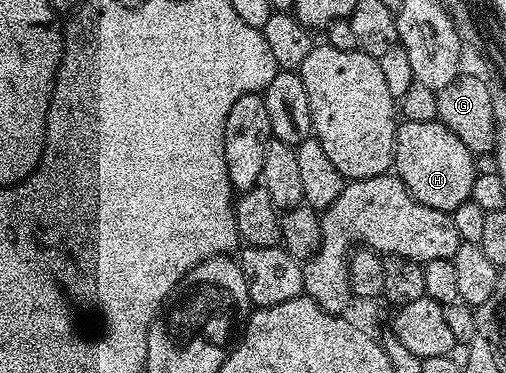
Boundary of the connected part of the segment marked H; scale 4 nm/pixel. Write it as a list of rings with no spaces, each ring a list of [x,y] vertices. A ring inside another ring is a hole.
[[[402,121],[398,123],[398,132],[394,138],[393,170],[398,178],[404,181],[404,185],[412,193],[412,197],[416,197],[416,201],[420,201],[432,209],[453,213],[460,205],[471,202],[470,195],[475,179],[474,157],[464,145],[464,141],[460,141],[460,137],[456,137],[456,133],[449,131],[443,123],[437,121],[433,123],[428,121],[412,121],[411,123]]]

